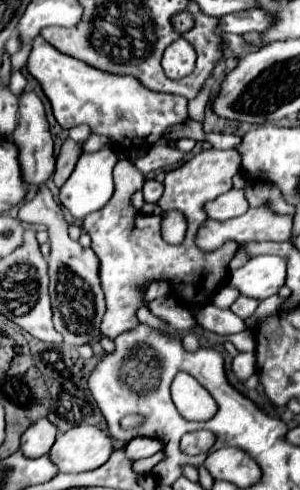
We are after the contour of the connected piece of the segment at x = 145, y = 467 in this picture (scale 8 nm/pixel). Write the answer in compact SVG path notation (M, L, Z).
M159 451L157 455L149 457L149 459L139 459L139 461L133 463L133 471L135 471L135 473L149 473L161 459L163 459L163 453L161 453L161 451Z

